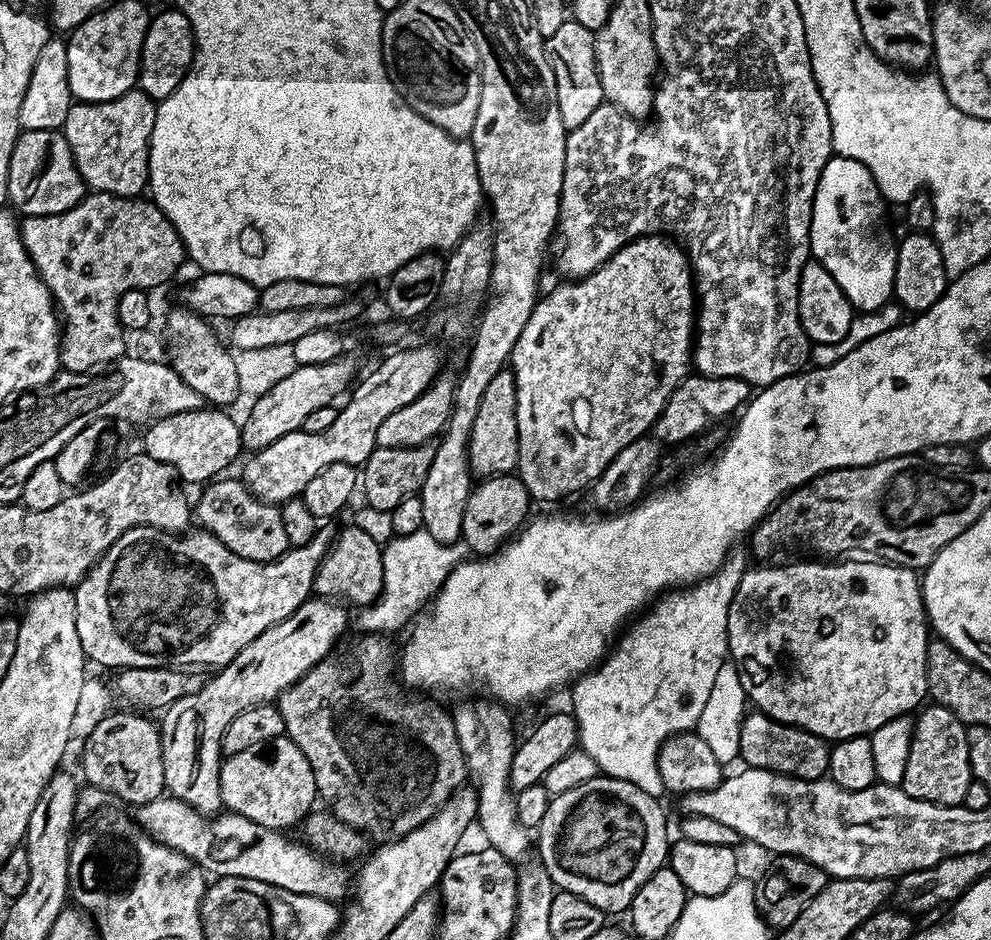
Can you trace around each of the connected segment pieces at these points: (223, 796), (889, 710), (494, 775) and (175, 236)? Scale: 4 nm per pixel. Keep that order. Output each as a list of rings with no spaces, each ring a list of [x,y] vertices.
[[[287,735],[274,738],[265,744],[254,746],[250,750],[242,750],[242,754],[227,757],[220,766],[220,803],[227,811],[242,814],[242,818],[250,818],[250,822],[258,822],[258,826],[290,830],[301,823],[313,811],[317,803],[316,783],[314,770],[310,770],[310,762],[306,754],[298,750],[294,741]]]
[[[848,558],[843,562],[820,562],[824,564],[780,564],[777,568],[764,568],[768,566],[755,566],[749,567],[745,571],[742,582],[738,582],[738,590],[734,594],[734,602],[730,602],[730,614],[728,615],[728,654],[731,663],[735,664],[738,674],[740,675],[740,681],[744,687],[745,697],[749,701],[752,700],[757,709],[767,714],[770,718],[774,718],[778,722],[783,724],[792,724],[795,728],[804,728],[810,734],[815,736],[821,736],[822,739],[829,742],[835,742],[838,740],[849,740],[855,736],[871,737],[873,732],[876,732],[882,726],[886,726],[886,722],[890,722],[894,718],[899,716],[908,716],[915,713],[917,709],[925,703],[928,696],[928,679],[926,678],[926,656],[928,654],[928,642],[930,639],[930,625],[928,623],[928,614],[924,611],[924,590],[922,587],[922,580],[919,575],[911,568],[901,568],[899,564],[890,564],[887,562],[881,562],[876,558]]]
[[[491,699],[472,700],[469,704],[464,704],[460,709],[455,709],[454,719],[456,722],[456,733],[458,742],[462,746],[464,761],[468,764],[468,776],[476,778],[474,787],[477,792],[477,802],[479,804],[478,828],[484,831],[484,836],[491,847],[497,848],[508,860],[516,862],[518,858],[528,848],[529,829],[523,828],[516,820],[516,797],[510,791],[510,770],[512,769],[512,759],[516,753],[518,736],[512,733],[512,716],[505,705]]]
[[[89,191],[84,199],[62,214],[24,216],[20,220],[20,233],[36,271],[52,291],[52,299],[62,317],[60,358],[65,372],[89,372],[94,366],[114,362],[125,355],[126,329],[120,324],[118,312],[122,294],[132,288],[153,290],[186,264],[184,243],[178,230],[174,230],[170,218],[166,218],[159,206],[148,198]]]

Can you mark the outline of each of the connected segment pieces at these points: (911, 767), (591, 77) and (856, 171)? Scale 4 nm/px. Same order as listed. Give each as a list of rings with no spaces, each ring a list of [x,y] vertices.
[[[925,707],[919,713],[920,721],[915,721],[902,787],[906,794],[910,794],[910,798],[945,806],[960,806],[966,798],[966,786],[970,786],[974,779],[970,766],[968,728],[950,710],[931,707]]]
[[[565,20],[562,26],[558,26],[557,33],[545,37],[545,52],[554,70],[559,114],[565,131],[569,132],[582,126],[605,101],[597,72],[595,33],[581,23]]]
[[[833,155],[820,175],[810,222],[811,255],[842,286],[842,294],[860,312],[876,312],[893,299],[896,245],[884,225],[886,201],[870,170],[849,156]]]

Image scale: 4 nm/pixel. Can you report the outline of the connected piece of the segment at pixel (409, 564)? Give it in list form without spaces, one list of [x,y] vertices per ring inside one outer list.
[[[424,529],[415,531],[414,534],[396,536],[392,542],[383,547],[383,590],[374,604],[365,605],[359,612],[358,626],[360,632],[369,635],[389,634],[405,628],[413,621],[419,613],[418,607],[435,597],[440,588],[444,585],[446,578],[453,569],[463,563],[469,557],[469,550],[464,541],[459,540],[453,544],[444,544],[430,535]]]

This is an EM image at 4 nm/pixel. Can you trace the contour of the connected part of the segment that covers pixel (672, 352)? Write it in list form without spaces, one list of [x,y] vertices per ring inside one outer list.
[[[660,234],[639,236],[622,246],[602,266],[598,266],[588,276],[560,282],[553,292],[545,291],[537,299],[534,310],[530,314],[530,322],[522,334],[518,334],[518,342],[514,342],[514,350],[510,357],[510,371],[516,375],[516,417],[518,418],[518,462],[516,463],[521,482],[526,486],[529,497],[536,500],[560,500],[571,492],[580,492],[595,484],[606,470],[606,466],[619,452],[626,450],[630,442],[639,436],[649,435],[653,431],[656,419],[662,414],[670,394],[684,381],[690,372],[690,361],[694,351],[694,329],[698,315],[698,293],[694,287],[694,269],[688,259],[687,252],[679,243]]]

